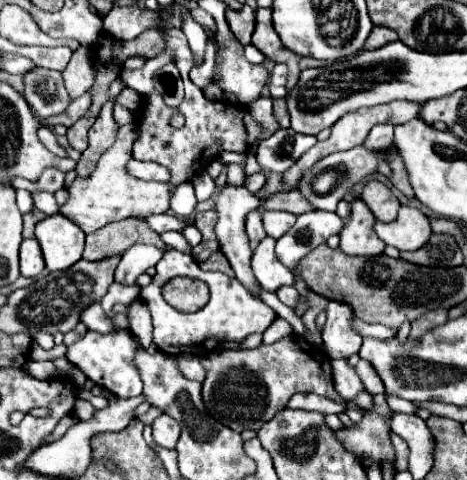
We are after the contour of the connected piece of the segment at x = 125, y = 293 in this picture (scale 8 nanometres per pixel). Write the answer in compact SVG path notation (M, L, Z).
M112 283L112 285L110 285L110 289L108 289L108 293L104 295L104 299L102 299L100 303L102 303L104 311L106 311L106 313L110 313L110 311L112 311L112 307L114 307L116 303L130 305L130 303L134 301L134 297L138 295L138 291L140 291L140 287L124 287L124 285Z

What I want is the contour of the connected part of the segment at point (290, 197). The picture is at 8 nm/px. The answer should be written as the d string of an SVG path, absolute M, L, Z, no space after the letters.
M298 189L292 191L280 191L270 195L270 199L264 201L264 209L274 209L274 211L288 211L294 215L302 215L312 211L314 207L304 199L304 195Z

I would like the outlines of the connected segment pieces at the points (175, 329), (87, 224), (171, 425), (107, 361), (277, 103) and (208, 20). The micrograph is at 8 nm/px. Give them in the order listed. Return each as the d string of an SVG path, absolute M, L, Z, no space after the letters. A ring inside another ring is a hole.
M168 249L164 257L158 261L156 275L152 277L152 283L140 291L140 299L148 305L152 313L154 343L160 347L160 351L172 355L196 355L196 353L204 355L208 351L214 351L218 345L226 341L242 341L250 333L264 333L264 329L276 319L274 309L270 309L264 301L244 291L238 279L232 279L224 273L202 271L192 255L184 255L176 249ZM174 277L192 277L206 281L210 287L208 305L198 309L196 313L180 313L172 309L162 297L162 287Z
M130 123L120 127L116 143L100 157L94 173L88 179L76 179L70 185L70 199L60 207L60 213L74 221L84 233L92 233L112 221L128 219L128 217L146 217L150 213L166 213L170 209L168 183L158 181L142 181L126 171L128 159L132 159L132 143L138 135L138 125Z
M160 415L154 421L152 431L154 431L154 441L160 447L166 447L166 449L174 449L176 447L178 437L180 437L180 425L170 415Z
M88 331L80 341L68 347L68 361L78 365L80 371L92 379L100 387L108 387L116 397L130 399L142 393L142 381L138 377L138 371L132 363L134 355L134 339L128 331L114 331L114 333L96 333Z
M274 99L274 119L278 121L280 127L288 129L290 127L290 119L288 119L288 107L284 99Z
M200 8L191 10L190 12L193 19L197 21L199 24L201 24L202 26L208 27L211 30L214 30L214 31L217 30L217 26L214 19L212 18L212 15L208 15L206 11L202 11L202 9Z

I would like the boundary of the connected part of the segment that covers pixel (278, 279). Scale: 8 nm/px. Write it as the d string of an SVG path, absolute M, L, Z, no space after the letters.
M266 237L252 255L252 271L258 283L272 293L284 285L294 285L292 273L274 255L274 243L272 237Z

